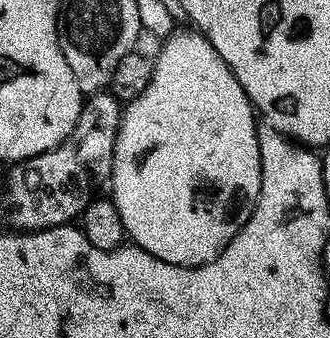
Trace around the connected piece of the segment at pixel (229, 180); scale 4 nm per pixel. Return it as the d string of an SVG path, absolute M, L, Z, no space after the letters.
M174 30L161 41L162 49L159 50L158 57L155 55L152 60L154 69L148 86L136 99L129 101L123 107L122 121L116 134L112 170L108 181L109 195L114 201L116 210L120 210L120 222L124 222L127 237L137 247L152 254L155 261L174 264L178 268L195 268L201 264L207 264L223 252L228 246L228 242L232 242L232 238L236 238L238 231L245 226L248 218L253 214L262 181L262 167L260 166L262 151L258 145L258 124L254 106L244 94L240 82L236 82L236 78L230 67L224 62L224 58L220 58L220 54L216 54L216 50L206 41L205 36L197 30L189 31Z

